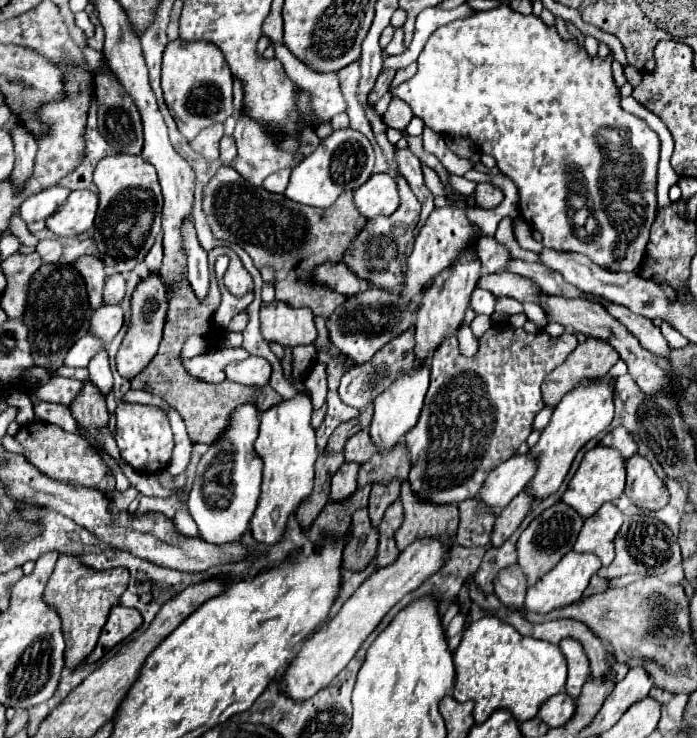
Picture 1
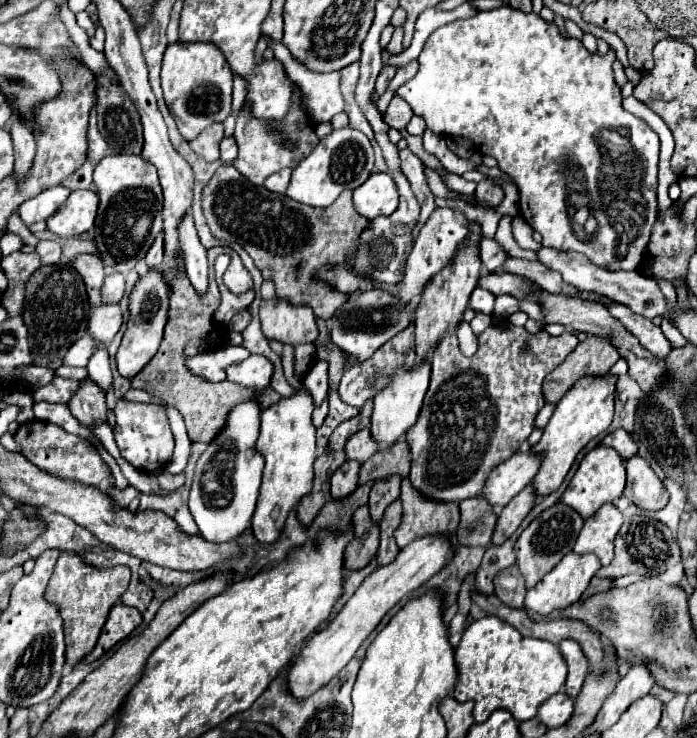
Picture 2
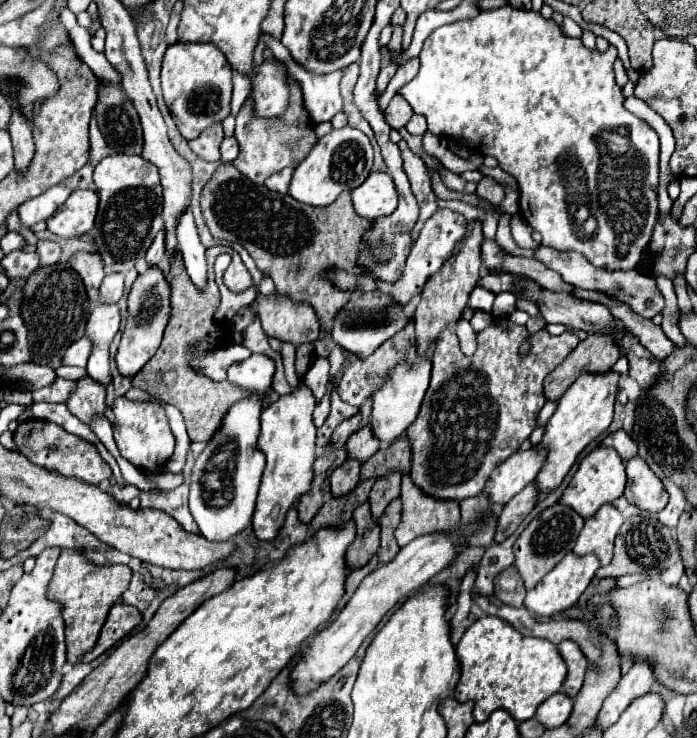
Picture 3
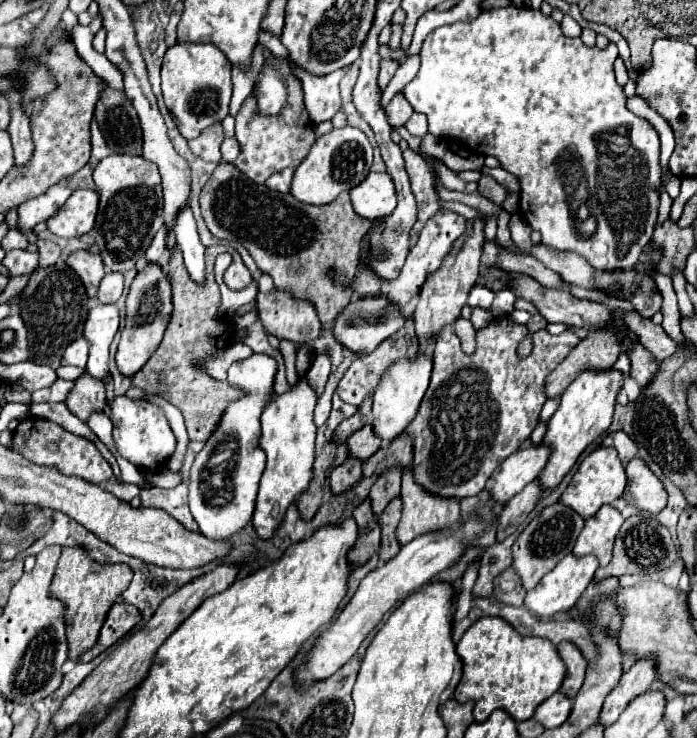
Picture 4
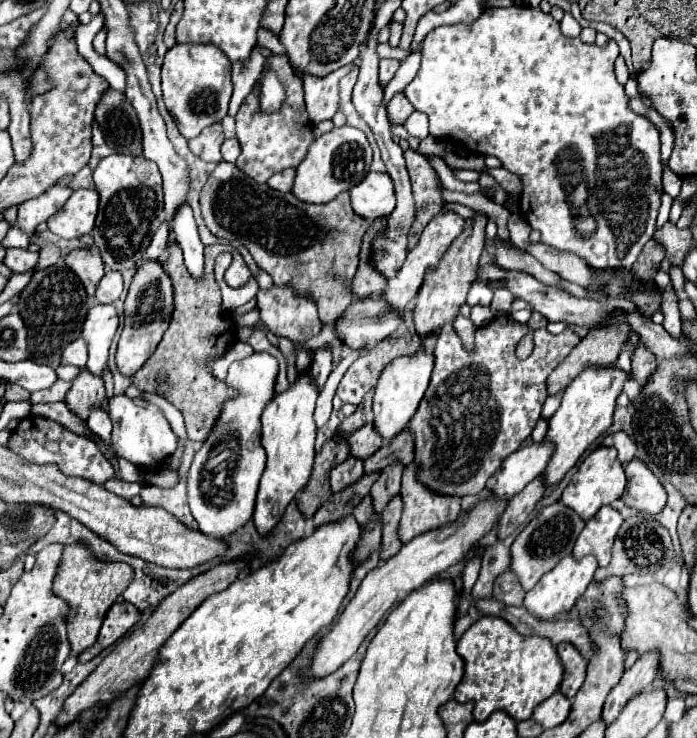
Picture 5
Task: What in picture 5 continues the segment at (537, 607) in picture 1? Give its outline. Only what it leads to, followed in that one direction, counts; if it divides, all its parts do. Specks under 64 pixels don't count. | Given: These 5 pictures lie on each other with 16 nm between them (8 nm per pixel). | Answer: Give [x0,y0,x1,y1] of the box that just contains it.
[524,554,598,620]

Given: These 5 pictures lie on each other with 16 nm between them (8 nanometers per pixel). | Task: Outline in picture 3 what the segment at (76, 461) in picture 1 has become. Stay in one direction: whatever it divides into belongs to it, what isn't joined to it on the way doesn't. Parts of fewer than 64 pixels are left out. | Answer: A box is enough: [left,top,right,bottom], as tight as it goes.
[14,418,112,486]

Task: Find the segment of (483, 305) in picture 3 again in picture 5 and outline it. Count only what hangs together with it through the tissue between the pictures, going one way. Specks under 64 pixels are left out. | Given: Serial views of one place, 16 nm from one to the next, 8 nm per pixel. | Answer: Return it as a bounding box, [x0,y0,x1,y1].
[470,282,494,306]

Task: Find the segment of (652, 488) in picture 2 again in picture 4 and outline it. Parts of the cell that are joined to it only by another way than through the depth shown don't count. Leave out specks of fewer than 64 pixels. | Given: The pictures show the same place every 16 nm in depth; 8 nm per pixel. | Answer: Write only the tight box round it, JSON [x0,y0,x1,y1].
[626,458,668,514]

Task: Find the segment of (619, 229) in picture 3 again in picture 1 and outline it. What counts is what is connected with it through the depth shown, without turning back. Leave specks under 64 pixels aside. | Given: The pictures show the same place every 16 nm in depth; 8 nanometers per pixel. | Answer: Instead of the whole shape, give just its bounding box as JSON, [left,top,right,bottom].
[392,4,660,272]

